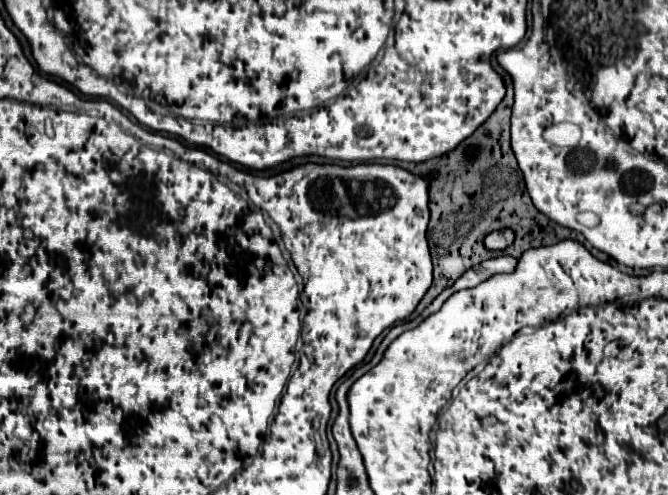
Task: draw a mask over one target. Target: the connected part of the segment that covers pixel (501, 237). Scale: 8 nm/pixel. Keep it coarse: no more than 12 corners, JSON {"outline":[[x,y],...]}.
{"outline":[[512,230],[484,236],[488,250],[504,250],[514,242]]}

